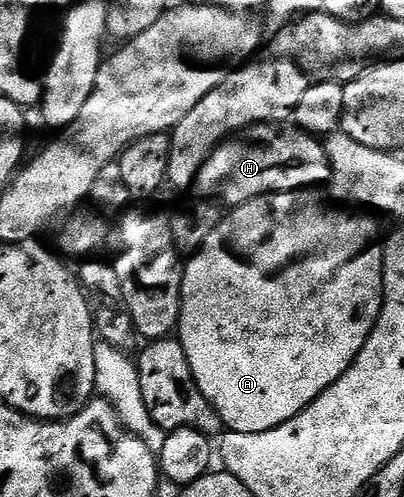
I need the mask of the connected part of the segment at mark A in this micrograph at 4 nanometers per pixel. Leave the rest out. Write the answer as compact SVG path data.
M308 188L285 190L282 194L262 194L245 204L228 209L209 240L205 240L202 248L190 255L183 266L177 337L185 348L185 356L189 360L193 380L197 380L197 388L201 388L205 400L209 400L228 431L236 430L246 434L269 432L293 420L306 406L313 404L317 396L324 394L332 384L341 380L341 376L345 376L347 369L357 360L361 348L365 348L365 340L369 340L379 319L383 307L384 243L381 241L381 230L375 227L376 219L370 213L358 209L346 210L343 206L334 206L319 192L318 189Z

